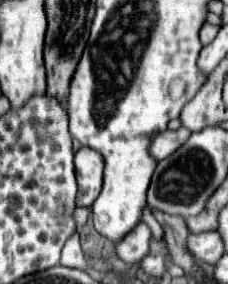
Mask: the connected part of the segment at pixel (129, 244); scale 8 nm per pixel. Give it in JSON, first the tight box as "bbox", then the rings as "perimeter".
{"bbox":[115,223,151,263],"perimeter":[[[139,223],[133,231],[129,231],[121,241],[115,243],[115,255],[125,263],[137,263],[145,257],[145,251],[149,249],[151,231],[145,223]]]}

